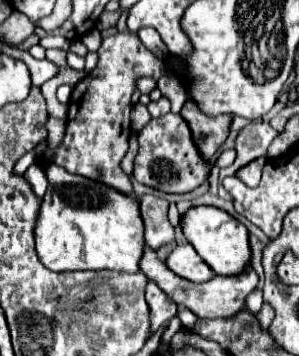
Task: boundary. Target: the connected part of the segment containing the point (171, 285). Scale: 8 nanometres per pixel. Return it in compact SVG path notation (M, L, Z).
M146 247L146 253L142 255L140 265L142 265L140 271L142 271L150 281L158 283L158 287L160 287L174 303L184 305L186 309L190 309L190 311L192 311L194 315L198 315L200 319L220 319L220 317L230 319L230 317L238 315L238 313L244 309L246 297L248 297L248 295L256 289L256 285L258 285L258 275L256 275L254 269L248 269L246 273L242 273L242 277L220 277L220 275L216 275L212 281L206 281L206 283L202 283L202 285L194 285L194 283L184 281L184 279L180 279L178 275L170 273L170 269L156 257L156 253L154 253L150 247Z

